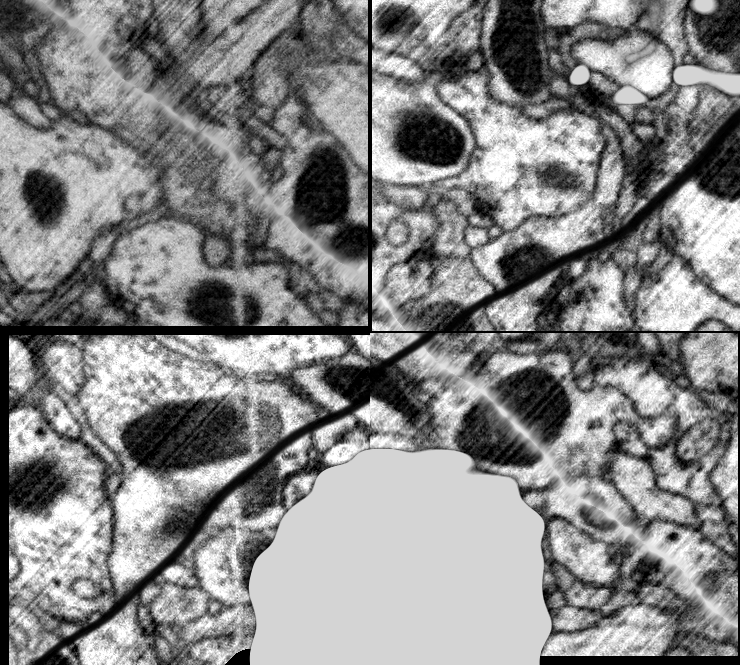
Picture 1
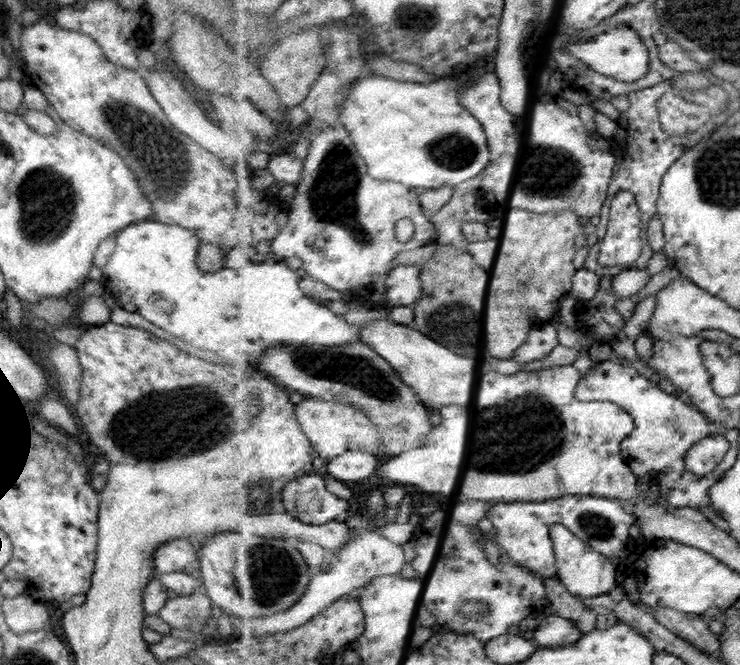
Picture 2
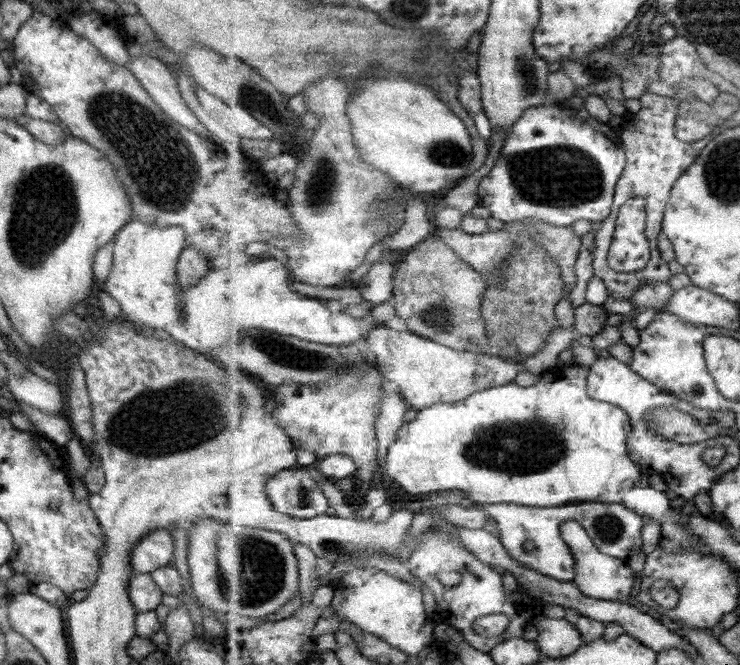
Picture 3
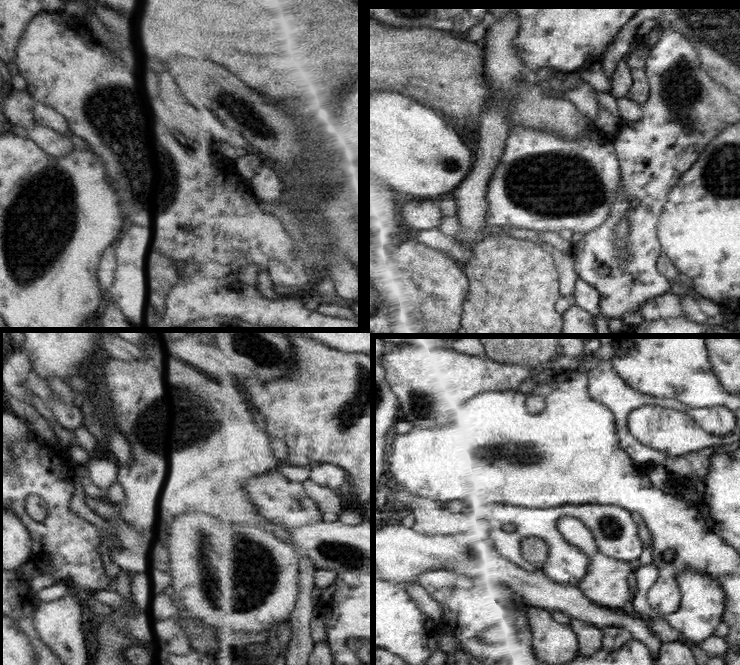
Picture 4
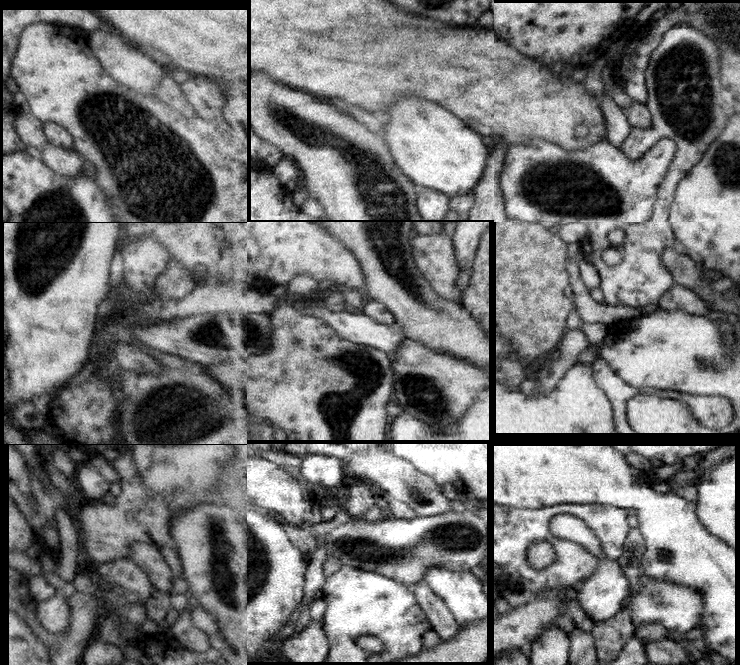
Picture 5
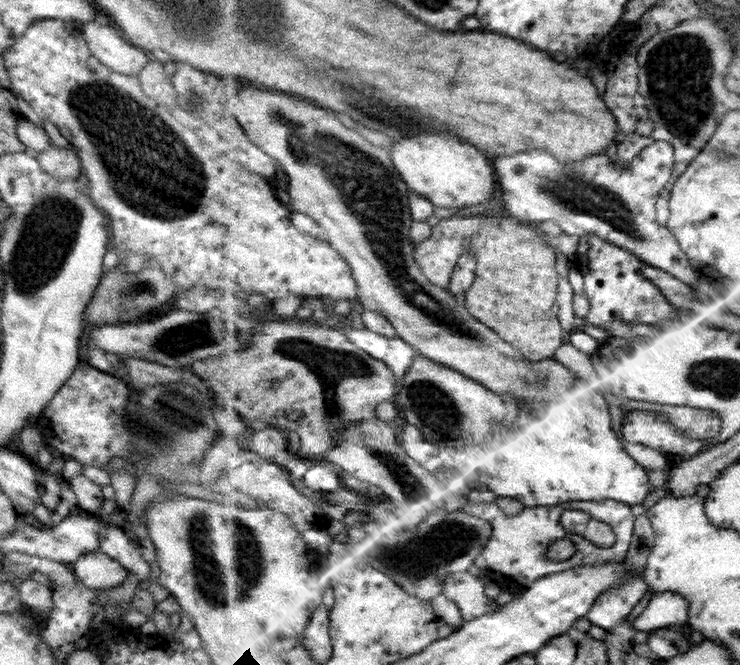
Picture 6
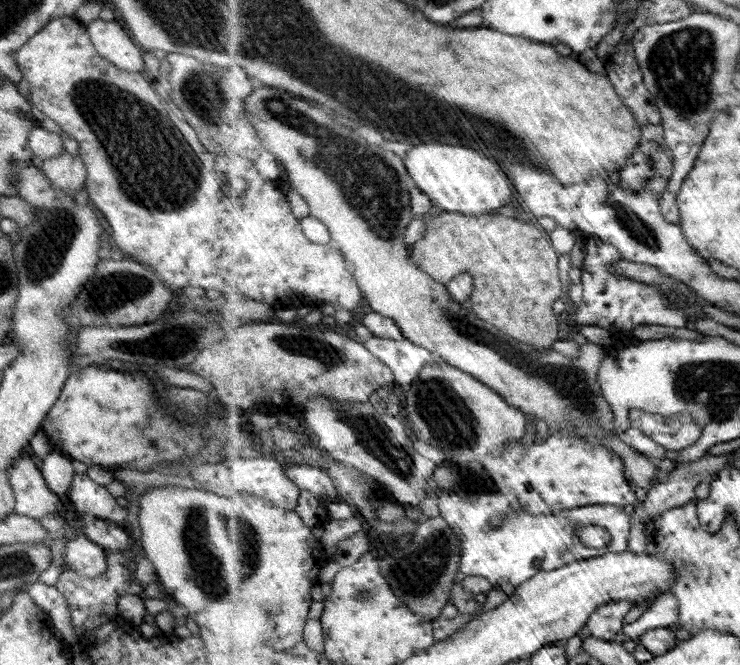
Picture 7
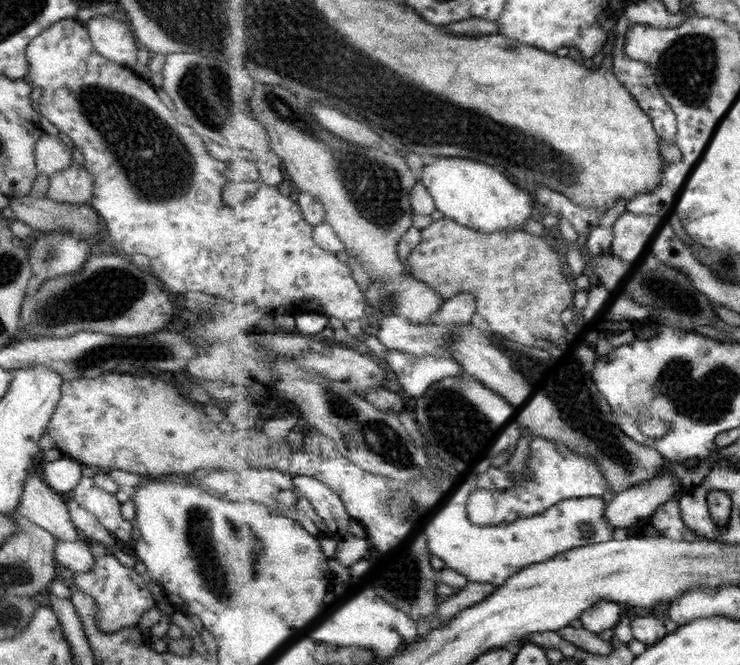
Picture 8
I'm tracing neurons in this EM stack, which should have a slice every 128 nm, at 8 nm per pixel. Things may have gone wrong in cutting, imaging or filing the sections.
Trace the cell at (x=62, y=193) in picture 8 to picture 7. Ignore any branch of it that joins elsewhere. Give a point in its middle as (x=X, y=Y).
(x=65, y=173)

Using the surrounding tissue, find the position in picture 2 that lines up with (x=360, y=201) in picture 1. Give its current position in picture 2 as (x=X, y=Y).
(x=373, y=209)

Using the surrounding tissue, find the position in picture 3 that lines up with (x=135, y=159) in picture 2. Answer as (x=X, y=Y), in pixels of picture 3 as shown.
(x=130, y=158)

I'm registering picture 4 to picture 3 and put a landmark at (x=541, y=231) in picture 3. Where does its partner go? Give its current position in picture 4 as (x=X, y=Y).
(x=534, y=235)

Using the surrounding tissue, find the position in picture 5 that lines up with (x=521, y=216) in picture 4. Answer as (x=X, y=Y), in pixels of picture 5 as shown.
(x=528, y=215)

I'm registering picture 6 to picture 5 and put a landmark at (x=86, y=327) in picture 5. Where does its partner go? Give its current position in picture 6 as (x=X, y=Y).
(x=79, y=329)

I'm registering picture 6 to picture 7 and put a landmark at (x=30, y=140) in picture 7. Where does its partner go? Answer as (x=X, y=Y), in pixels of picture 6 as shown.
(x=27, y=143)

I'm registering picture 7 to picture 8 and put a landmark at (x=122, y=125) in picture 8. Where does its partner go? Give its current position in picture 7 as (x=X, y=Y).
(x=120, y=123)

